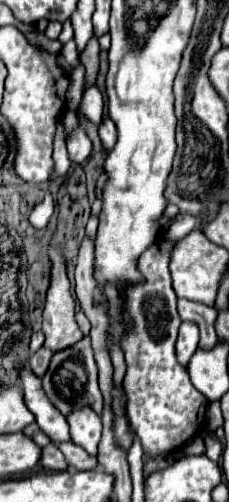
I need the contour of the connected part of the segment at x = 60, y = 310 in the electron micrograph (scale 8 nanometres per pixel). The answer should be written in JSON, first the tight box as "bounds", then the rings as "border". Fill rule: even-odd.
{"bounds":[42,247,84,351],"border":[[[50,247],[48,257],[52,267],[50,267],[50,287],[46,293],[46,307],[42,313],[42,333],[46,335],[44,345],[52,351],[60,351],[74,345],[84,335],[74,319],[76,301],[70,293],[64,251],[60,247]]]}

